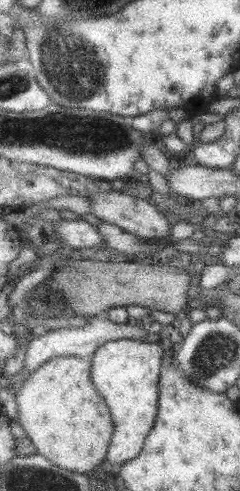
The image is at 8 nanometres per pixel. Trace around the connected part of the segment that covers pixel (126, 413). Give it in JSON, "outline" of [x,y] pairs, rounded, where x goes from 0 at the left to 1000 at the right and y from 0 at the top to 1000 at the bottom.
{"outline":[[[571,690],[458,692],[417,705],[383,729],[388,782],[450,823],[479,866],[446,941],[475,957],[588,927],[638,880],[663,839],[667,762],[688,701]]]}

